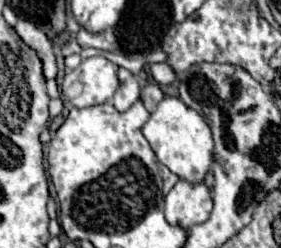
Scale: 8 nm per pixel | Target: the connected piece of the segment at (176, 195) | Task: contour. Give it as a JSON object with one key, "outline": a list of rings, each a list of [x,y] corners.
{"outline":[[[178,182],[166,196],[166,220],[172,226],[180,226],[184,230],[202,224],[208,220],[212,212],[212,196],[204,184],[188,184]]]}

